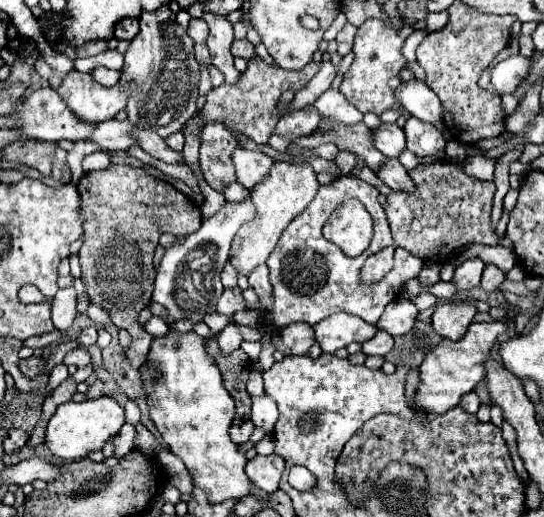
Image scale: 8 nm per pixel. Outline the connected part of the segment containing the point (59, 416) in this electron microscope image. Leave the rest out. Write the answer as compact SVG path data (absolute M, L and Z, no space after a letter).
M97 397L85 403L67 401L59 405L55 415L49 419L45 443L53 457L59 457L63 461L77 461L95 449L103 449L103 445L117 435L121 425L123 425L123 407L111 397Z

